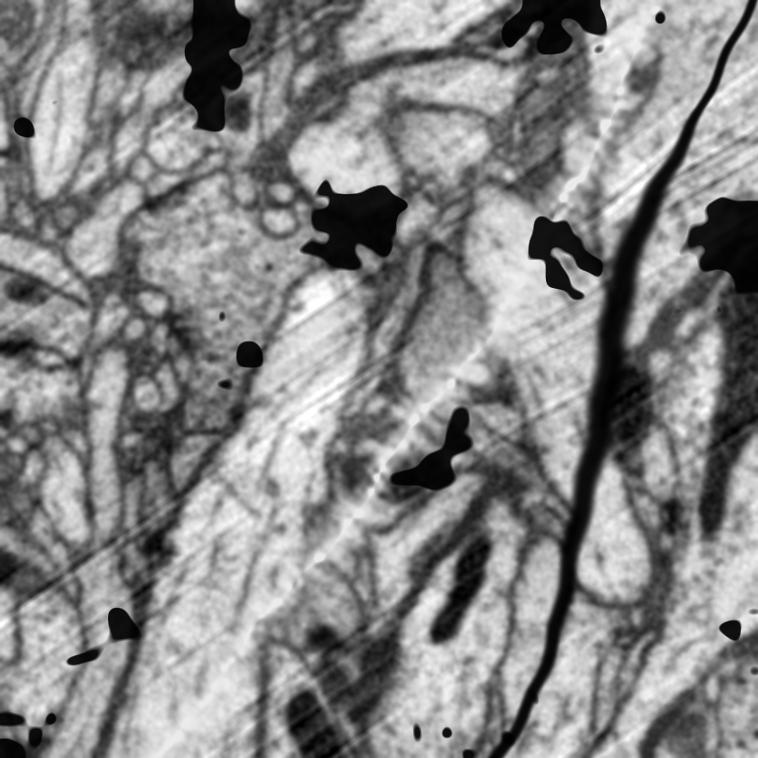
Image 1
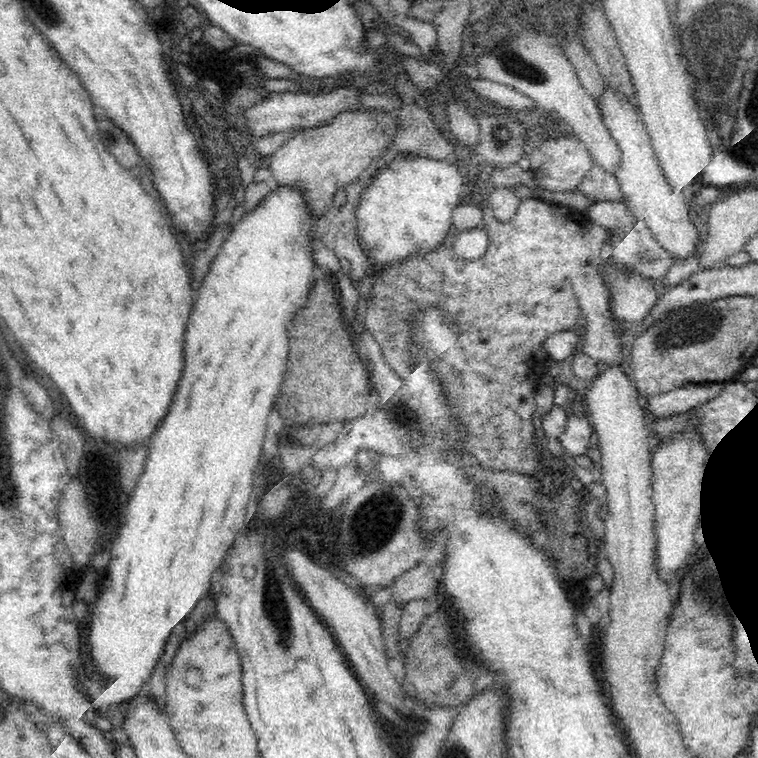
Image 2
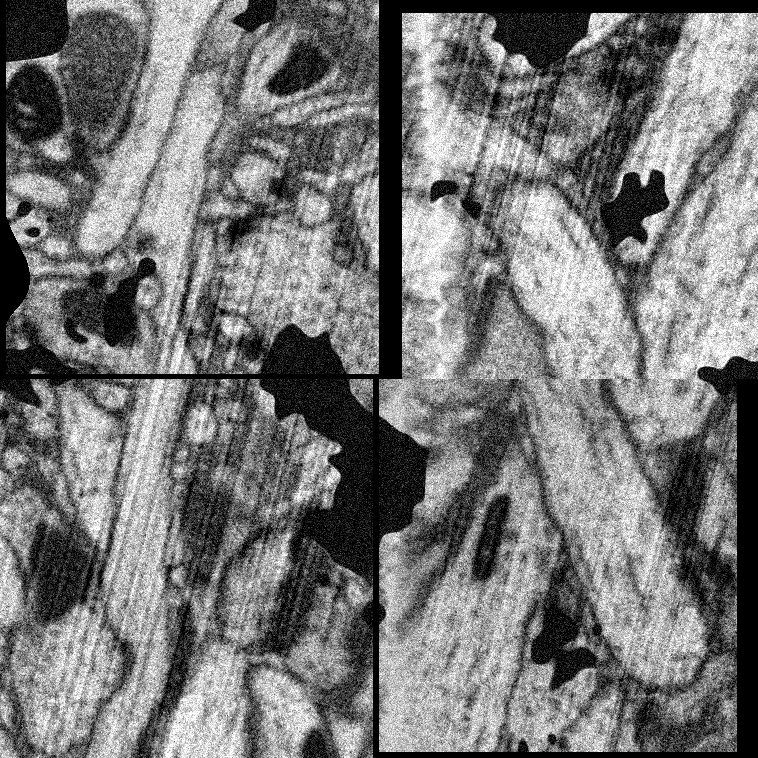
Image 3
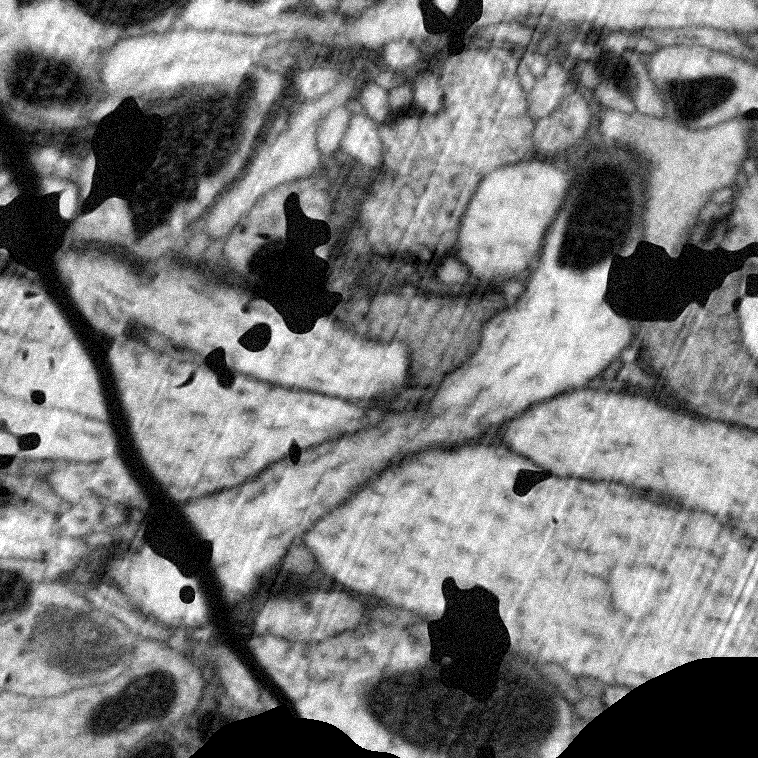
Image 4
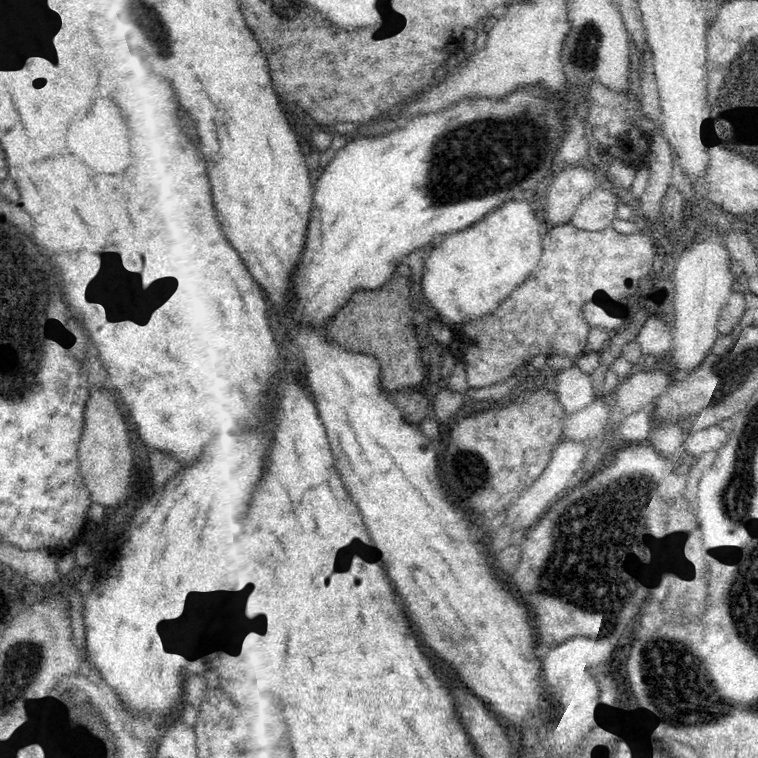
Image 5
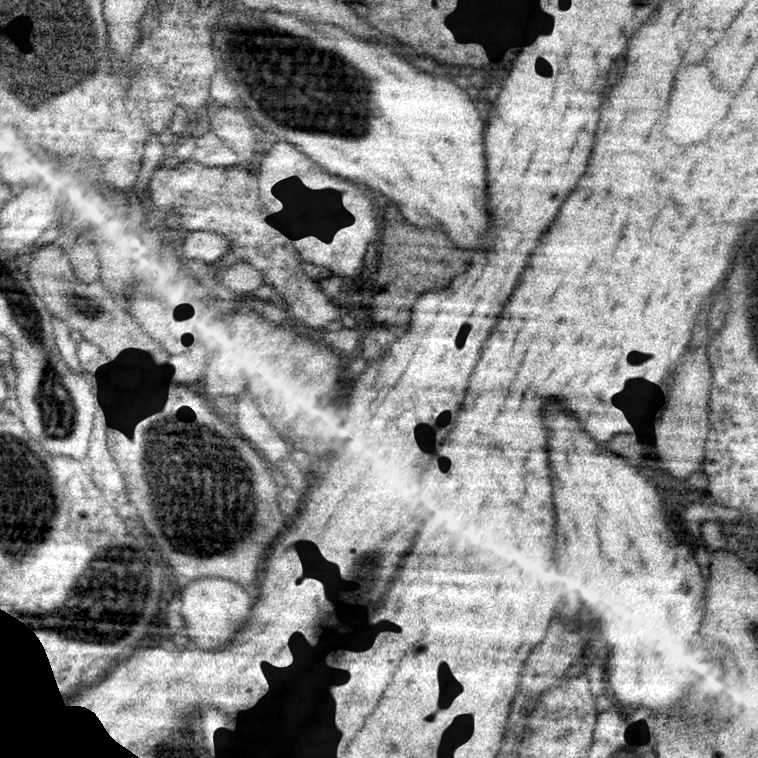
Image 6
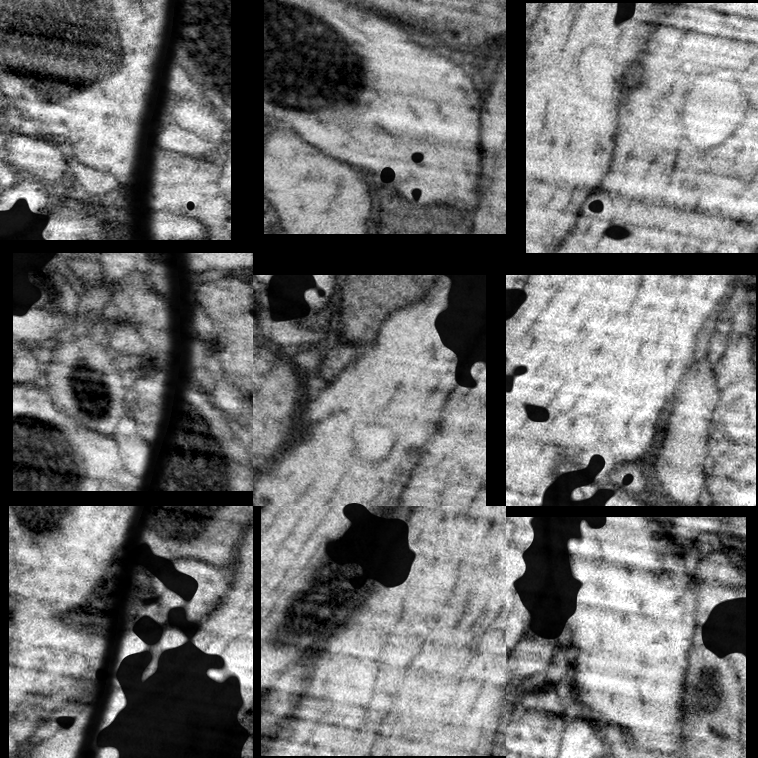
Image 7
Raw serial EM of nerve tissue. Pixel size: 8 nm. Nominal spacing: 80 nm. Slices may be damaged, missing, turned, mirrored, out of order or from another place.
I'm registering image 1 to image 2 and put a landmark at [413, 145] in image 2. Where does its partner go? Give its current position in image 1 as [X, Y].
[327, 114]

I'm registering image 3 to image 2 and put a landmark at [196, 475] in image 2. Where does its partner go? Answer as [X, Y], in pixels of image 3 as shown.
[591, 468]

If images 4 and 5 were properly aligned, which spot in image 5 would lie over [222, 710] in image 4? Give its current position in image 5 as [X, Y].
[5, 597]

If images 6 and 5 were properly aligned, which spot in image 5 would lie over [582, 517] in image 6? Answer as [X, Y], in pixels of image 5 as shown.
[204, 546]

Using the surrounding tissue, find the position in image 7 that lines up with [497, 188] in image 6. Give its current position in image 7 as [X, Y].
[499, 172]

